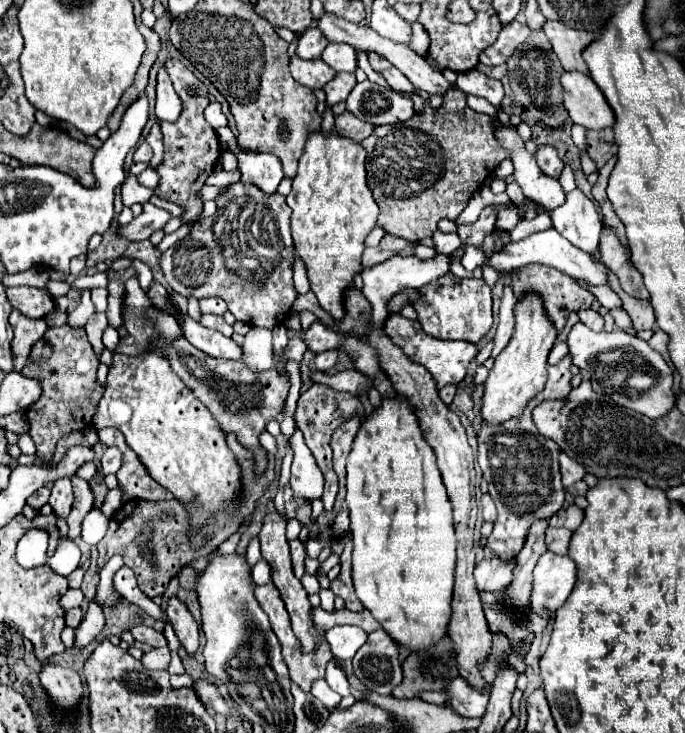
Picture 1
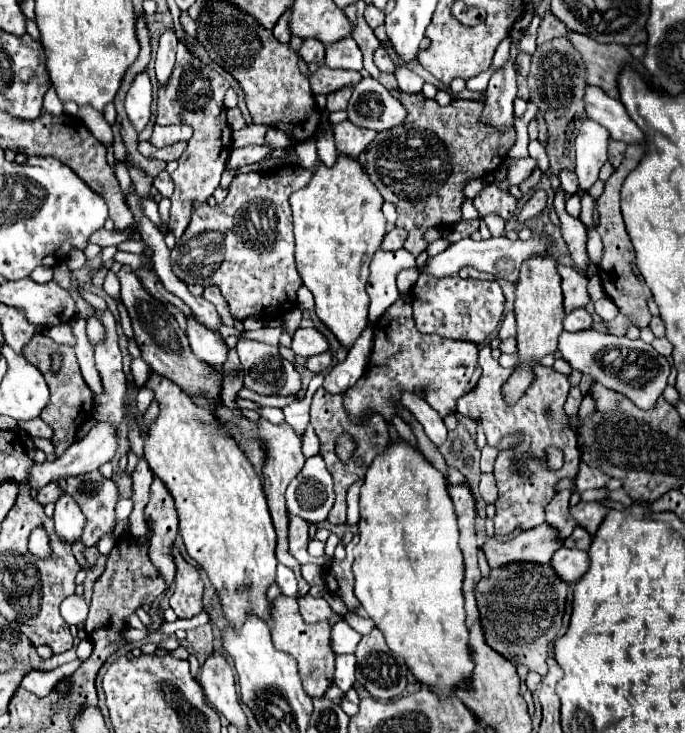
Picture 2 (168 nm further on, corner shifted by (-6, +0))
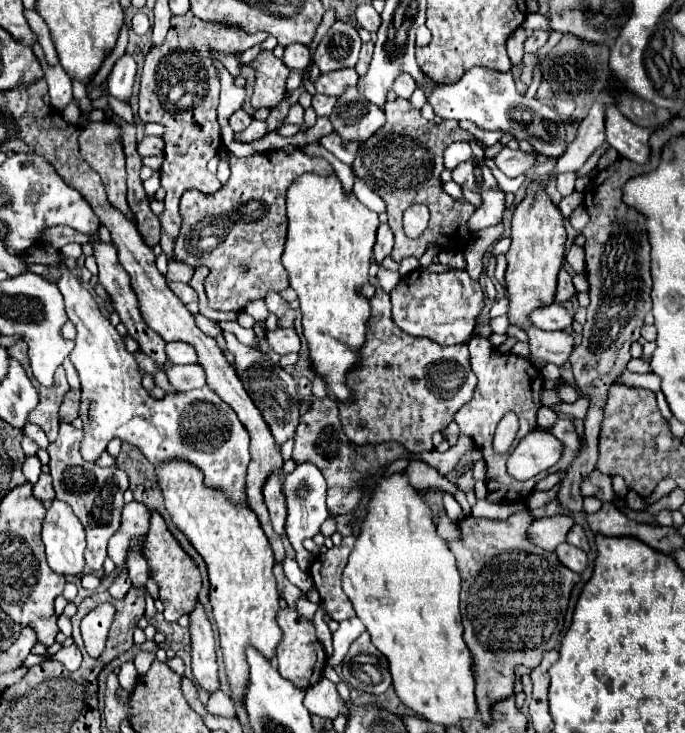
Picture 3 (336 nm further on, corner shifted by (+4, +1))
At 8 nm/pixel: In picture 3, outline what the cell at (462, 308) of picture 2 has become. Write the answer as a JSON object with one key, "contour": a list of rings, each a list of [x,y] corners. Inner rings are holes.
{"contour":[[[414,270],[406,274],[390,292],[394,324],[410,336],[424,336],[442,346],[464,344],[472,338],[476,320],[484,308],[482,286],[468,276],[466,270],[450,270],[444,274]]]}

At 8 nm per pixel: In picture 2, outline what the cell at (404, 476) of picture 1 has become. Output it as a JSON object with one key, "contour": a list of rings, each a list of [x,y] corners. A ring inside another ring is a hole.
{"contour":[[[404,439],[390,441],[366,469],[360,487],[358,531],[360,543],[354,549],[354,593],[358,601],[384,633],[390,651],[402,655],[420,683],[434,687],[438,693],[458,689],[474,667],[468,651],[468,629],[464,625],[464,563],[458,547],[458,519],[444,475],[412,443]]]}

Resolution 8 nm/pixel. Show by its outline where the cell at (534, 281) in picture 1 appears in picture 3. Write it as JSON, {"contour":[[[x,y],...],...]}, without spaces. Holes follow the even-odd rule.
{"contour":[[[562,268],[558,274],[558,290],[556,290],[556,302],[564,302],[570,300],[576,294],[574,284],[572,284],[572,276]]]}

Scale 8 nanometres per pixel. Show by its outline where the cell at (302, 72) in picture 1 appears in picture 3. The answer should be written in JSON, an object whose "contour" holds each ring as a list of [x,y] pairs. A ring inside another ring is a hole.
{"contour":[[[344,68],[344,70],[334,70],[334,72],[326,72],[318,78],[316,82],[316,90],[318,94],[326,94],[326,96],[340,96],[344,94],[344,90],[348,86],[356,86],[358,82],[358,74],[354,68]]]}

